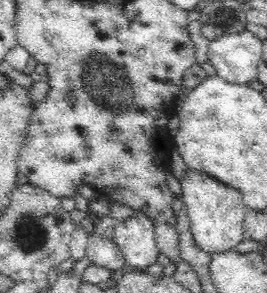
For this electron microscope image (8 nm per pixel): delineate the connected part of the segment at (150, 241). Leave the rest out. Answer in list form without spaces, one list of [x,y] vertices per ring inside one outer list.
[[[138,212],[116,223],[111,240],[119,247],[125,265],[139,272],[145,272],[148,267],[155,265],[160,249],[155,239],[153,220],[143,212]]]

